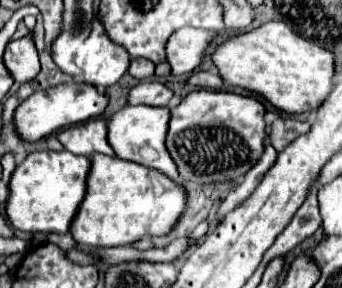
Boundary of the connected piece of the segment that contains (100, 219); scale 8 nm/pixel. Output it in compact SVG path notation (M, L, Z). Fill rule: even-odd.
M94 154L88 192L70 234L80 248L114 248L134 244L144 236L166 236L182 218L186 200L186 188L162 172L116 156Z

